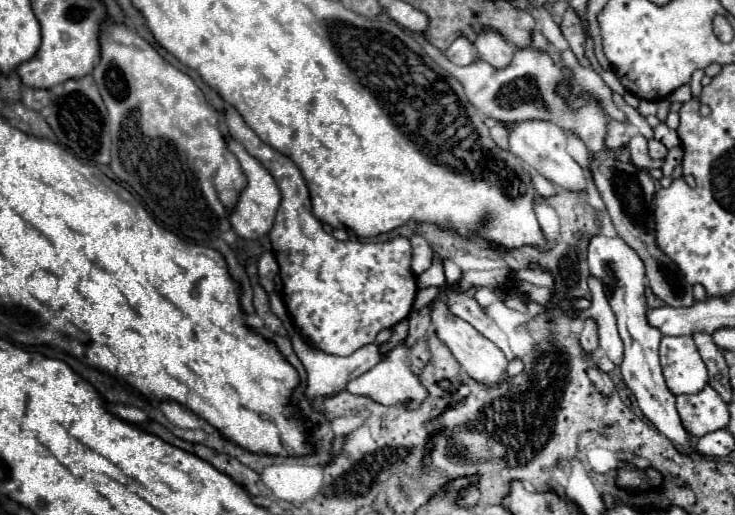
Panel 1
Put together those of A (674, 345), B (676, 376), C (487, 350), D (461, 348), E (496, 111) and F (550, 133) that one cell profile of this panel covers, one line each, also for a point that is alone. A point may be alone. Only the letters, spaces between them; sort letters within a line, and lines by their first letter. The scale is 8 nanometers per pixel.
A B
C D
E
F

